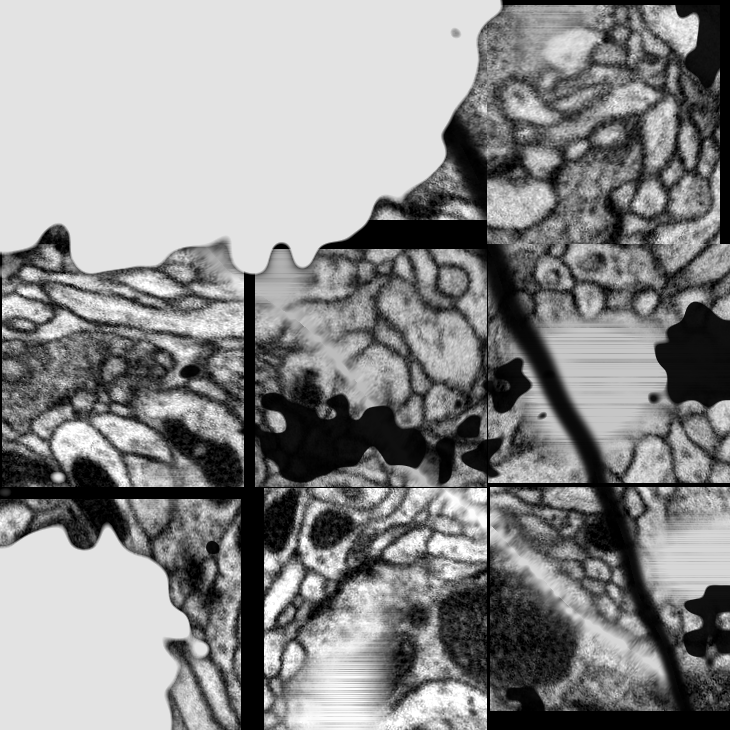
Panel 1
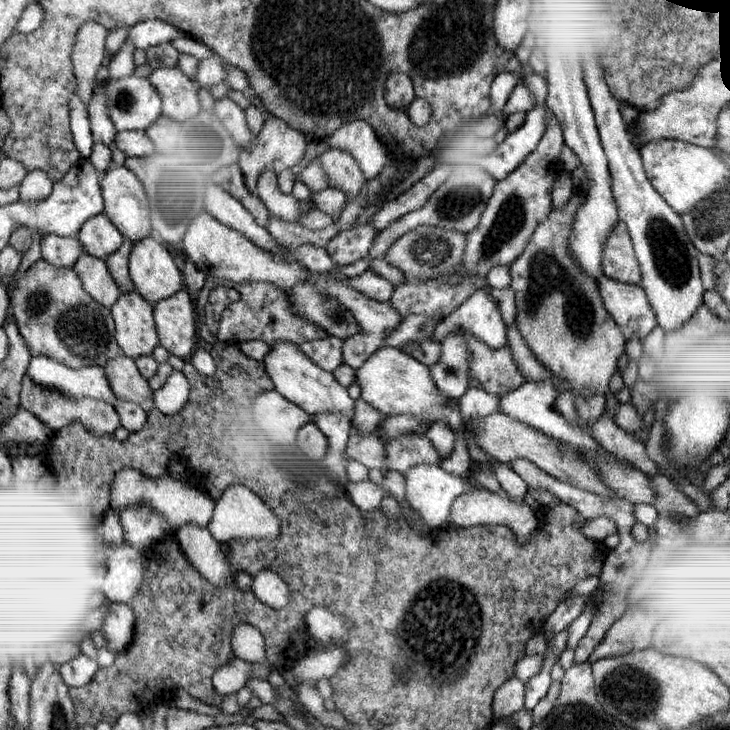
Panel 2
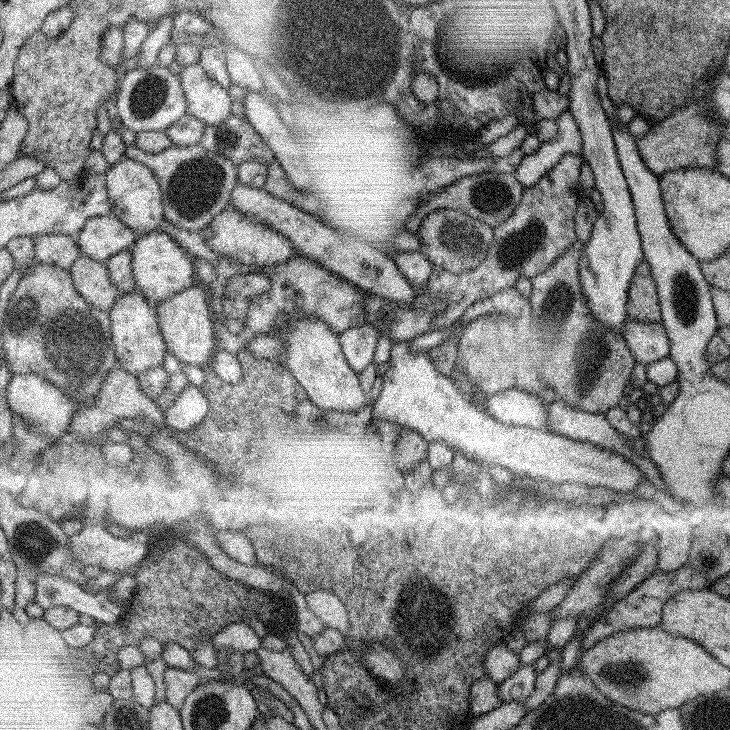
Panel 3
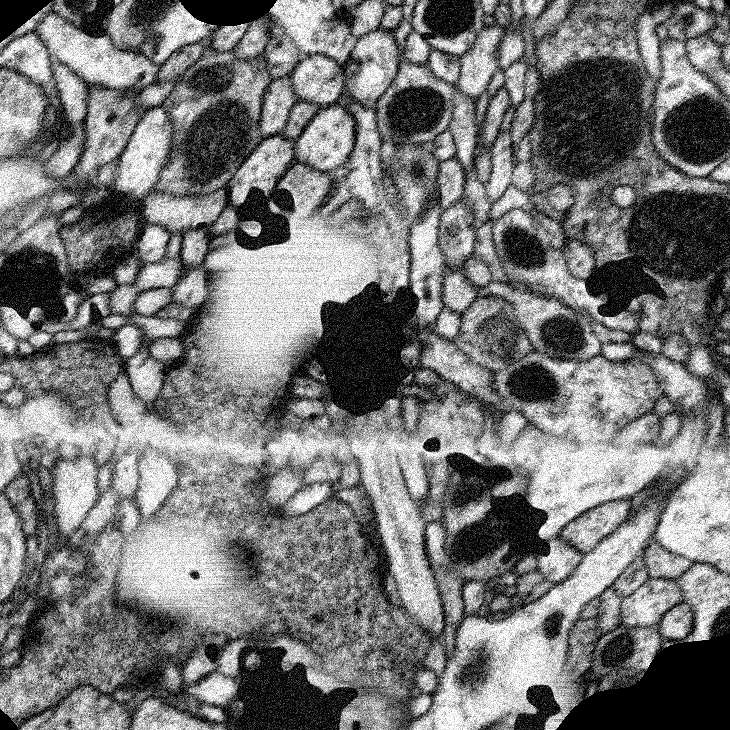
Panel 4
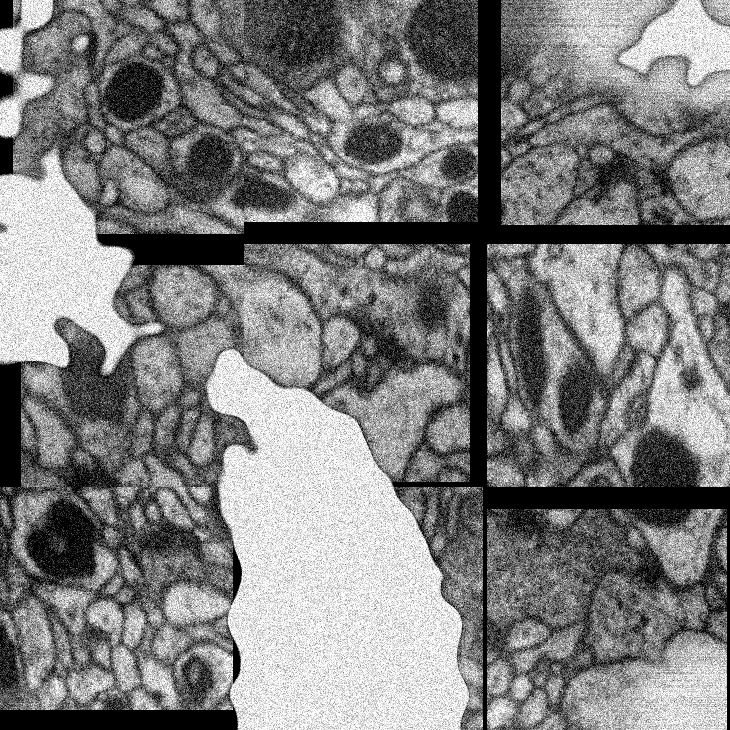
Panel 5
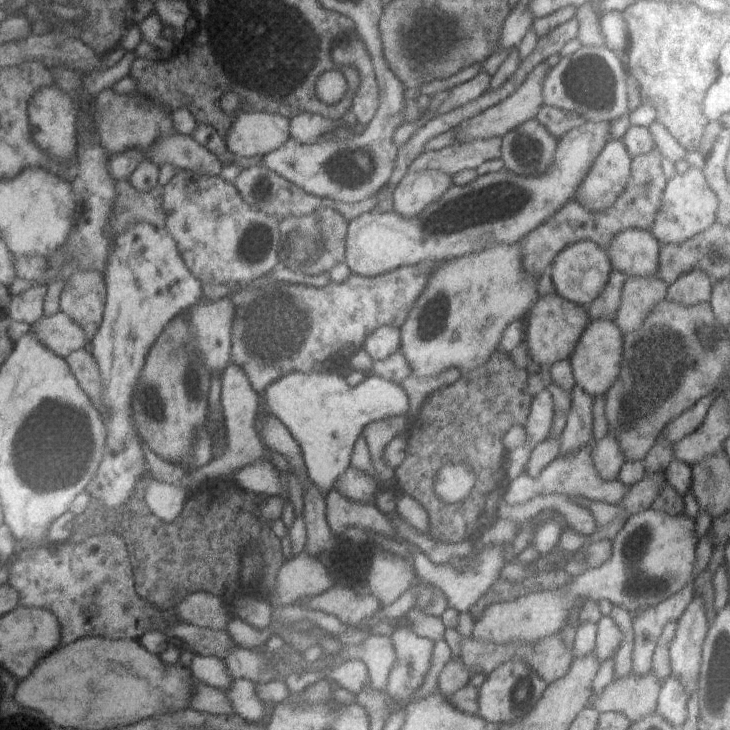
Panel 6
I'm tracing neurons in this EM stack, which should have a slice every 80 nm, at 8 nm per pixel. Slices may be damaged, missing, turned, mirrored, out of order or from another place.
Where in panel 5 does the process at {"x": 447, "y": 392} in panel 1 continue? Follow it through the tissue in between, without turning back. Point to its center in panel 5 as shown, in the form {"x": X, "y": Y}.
{"x": 339, "y": 340}

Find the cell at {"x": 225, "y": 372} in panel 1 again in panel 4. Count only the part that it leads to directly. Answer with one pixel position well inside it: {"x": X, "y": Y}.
{"x": 448, "y": 424}

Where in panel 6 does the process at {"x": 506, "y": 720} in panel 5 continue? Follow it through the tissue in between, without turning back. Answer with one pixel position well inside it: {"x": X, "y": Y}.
{"x": 242, "y": 695}

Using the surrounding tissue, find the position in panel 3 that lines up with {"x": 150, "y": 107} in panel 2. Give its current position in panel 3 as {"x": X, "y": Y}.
{"x": 169, "y": 107}

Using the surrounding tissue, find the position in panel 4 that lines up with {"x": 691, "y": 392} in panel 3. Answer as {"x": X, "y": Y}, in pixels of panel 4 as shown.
{"x": 534, "y": 624}

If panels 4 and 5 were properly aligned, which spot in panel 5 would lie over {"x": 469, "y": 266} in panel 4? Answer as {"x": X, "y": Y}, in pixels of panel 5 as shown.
{"x": 351, "y": 193}

